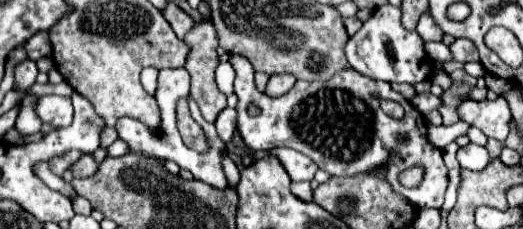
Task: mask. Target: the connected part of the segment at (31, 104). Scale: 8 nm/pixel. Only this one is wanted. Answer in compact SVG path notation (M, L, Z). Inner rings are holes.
M26 95L24 101L22 101L22 107L20 107L20 113L18 113L18 119L16 119L16 129L22 135L38 133L44 125L40 121L40 117L36 117L36 101L38 101L36 95Z

